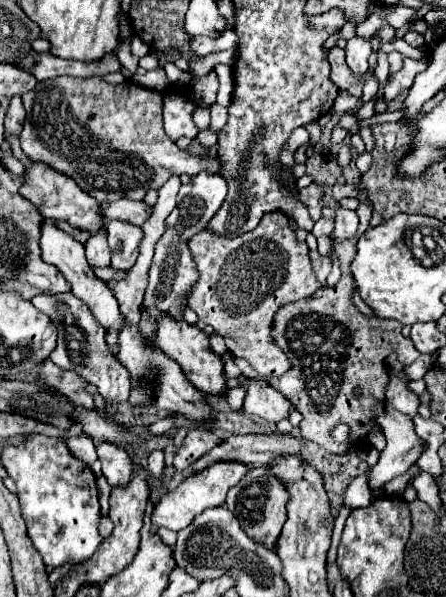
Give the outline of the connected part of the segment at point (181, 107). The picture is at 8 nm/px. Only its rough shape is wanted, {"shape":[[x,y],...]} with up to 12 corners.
{"shape":[[187,89],[163,99],[163,127],[169,139],[193,139],[197,105]]}

